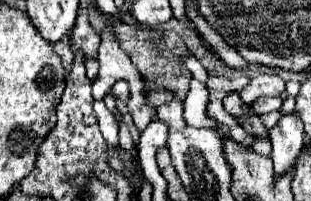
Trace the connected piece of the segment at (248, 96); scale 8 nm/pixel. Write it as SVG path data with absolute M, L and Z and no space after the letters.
M260 74L260 76L254 76L252 82L238 92L238 96L246 106L252 106L262 96L280 96L282 92L284 92L284 82L280 76Z

